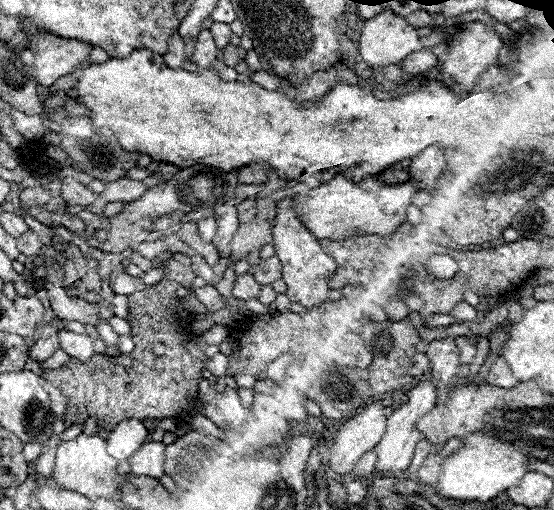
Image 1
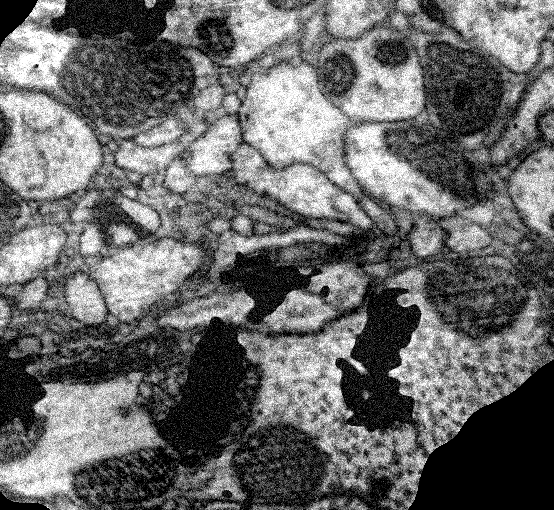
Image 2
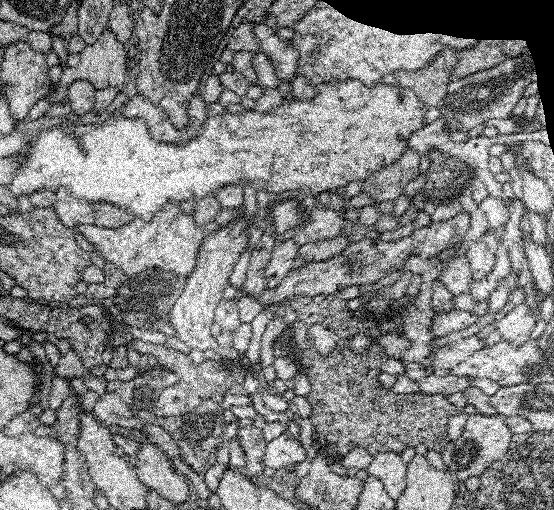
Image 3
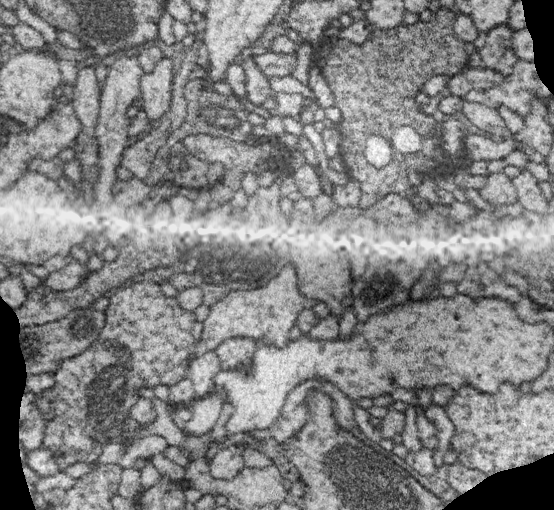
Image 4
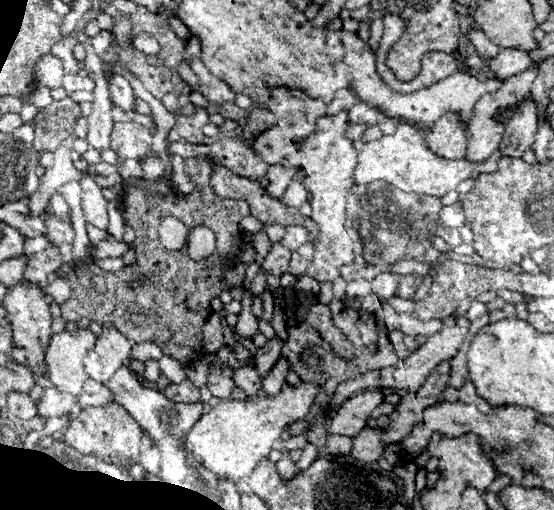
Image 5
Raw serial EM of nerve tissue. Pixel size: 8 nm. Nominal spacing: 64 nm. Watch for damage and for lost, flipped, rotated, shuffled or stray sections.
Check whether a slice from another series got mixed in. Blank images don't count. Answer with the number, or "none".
2

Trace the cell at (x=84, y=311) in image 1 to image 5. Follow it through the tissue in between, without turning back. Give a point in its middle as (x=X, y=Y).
(x=93, y=205)

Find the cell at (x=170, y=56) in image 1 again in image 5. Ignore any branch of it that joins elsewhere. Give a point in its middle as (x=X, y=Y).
(x=299, y=0)

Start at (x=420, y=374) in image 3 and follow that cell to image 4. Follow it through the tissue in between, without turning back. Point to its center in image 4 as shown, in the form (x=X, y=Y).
(x=451, y=104)

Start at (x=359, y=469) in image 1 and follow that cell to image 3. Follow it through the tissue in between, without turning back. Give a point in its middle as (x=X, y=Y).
(x=155, y=504)

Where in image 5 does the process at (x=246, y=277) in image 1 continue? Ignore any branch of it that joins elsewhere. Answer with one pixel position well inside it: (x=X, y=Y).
(x=277, y=260)

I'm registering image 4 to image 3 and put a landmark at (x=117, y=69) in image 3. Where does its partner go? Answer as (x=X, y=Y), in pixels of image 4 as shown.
(x=269, y=478)

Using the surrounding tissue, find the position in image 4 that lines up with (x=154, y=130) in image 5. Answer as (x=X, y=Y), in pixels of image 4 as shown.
(x=480, y=219)

